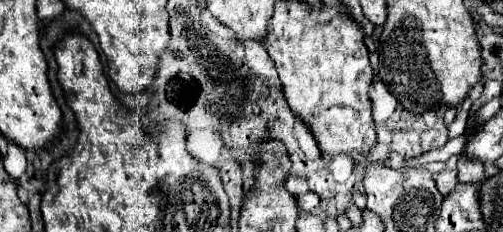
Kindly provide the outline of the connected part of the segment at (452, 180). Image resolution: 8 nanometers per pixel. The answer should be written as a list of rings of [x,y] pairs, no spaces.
[[[453,167],[439,171],[435,183],[437,183],[437,189],[439,189],[443,195],[449,195],[449,193],[455,189],[455,185],[457,185],[457,171],[455,171]]]

